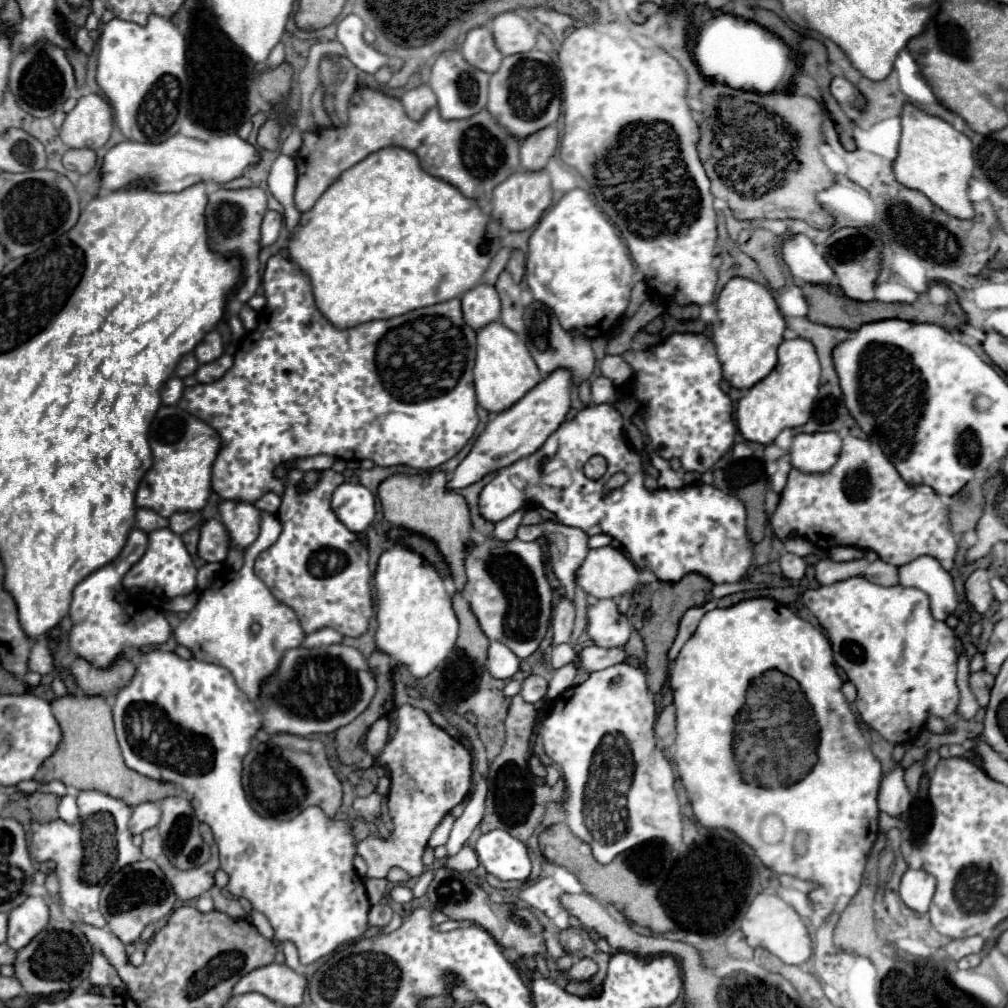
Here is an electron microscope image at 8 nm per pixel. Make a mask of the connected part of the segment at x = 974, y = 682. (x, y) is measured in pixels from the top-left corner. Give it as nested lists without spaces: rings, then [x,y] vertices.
[[[985,670],[973,672],[971,678],[969,678],[969,686],[971,686],[971,690],[973,690],[977,702],[979,702],[983,708],[989,704],[989,692],[991,692],[993,684],[995,684],[995,676],[989,674],[989,672],[985,672]]]

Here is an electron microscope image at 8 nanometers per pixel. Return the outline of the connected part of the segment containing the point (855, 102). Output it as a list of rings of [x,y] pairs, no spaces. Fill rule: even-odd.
[[[833,76],[829,88],[831,88],[831,94],[835,96],[835,100],[839,104],[849,104],[851,108],[861,108],[865,104],[863,96],[857,92],[857,88],[841,76]]]

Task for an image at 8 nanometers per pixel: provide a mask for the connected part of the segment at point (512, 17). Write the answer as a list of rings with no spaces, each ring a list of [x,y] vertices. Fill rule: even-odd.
[[[503,12],[489,22],[495,46],[503,56],[529,52],[535,48],[535,30],[533,26],[515,12]]]

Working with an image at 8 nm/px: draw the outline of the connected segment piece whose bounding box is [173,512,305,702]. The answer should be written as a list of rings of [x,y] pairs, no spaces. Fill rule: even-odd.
[[[261,512],[261,530],[257,540],[245,550],[243,568],[239,572],[229,570],[221,574],[213,586],[201,594],[197,606],[173,632],[175,640],[193,652],[193,658],[231,670],[237,686],[251,702],[257,702],[255,696],[259,696],[259,684],[263,684],[263,680],[267,680],[267,676],[279,668],[283,652],[287,652],[287,648],[297,648],[305,638],[295,612],[283,602],[275,600],[269,588],[253,572],[255,558],[279,538],[279,532],[281,524],[277,514]],[[257,620],[259,632],[253,634],[251,624],[257,624]]]

